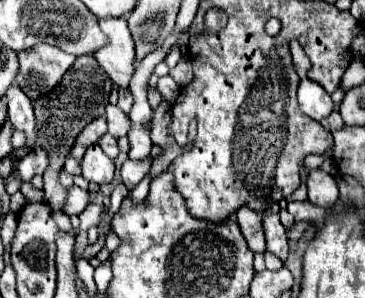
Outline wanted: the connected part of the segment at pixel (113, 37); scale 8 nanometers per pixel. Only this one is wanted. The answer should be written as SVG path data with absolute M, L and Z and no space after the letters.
M100 18L100 30L108 36L108 44L94 52L94 58L112 78L114 86L126 88L134 74L134 42L126 20L120 18Z

